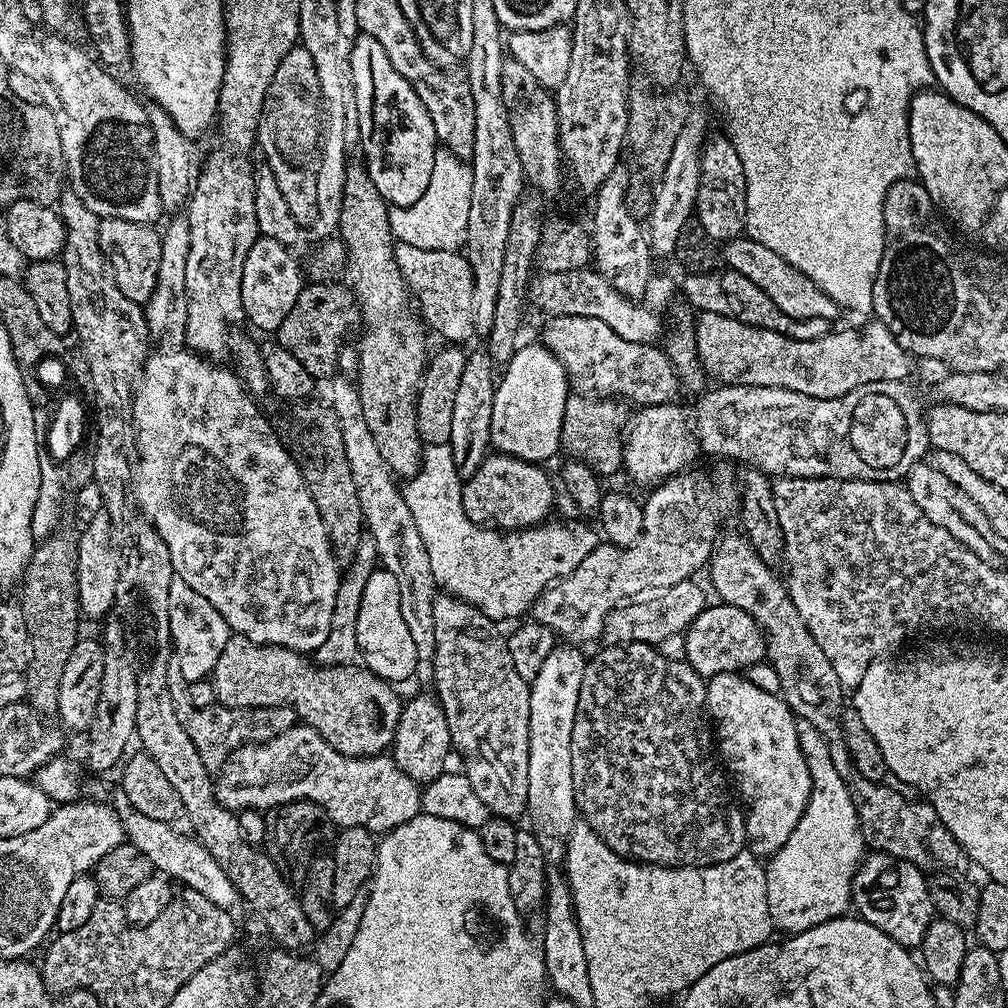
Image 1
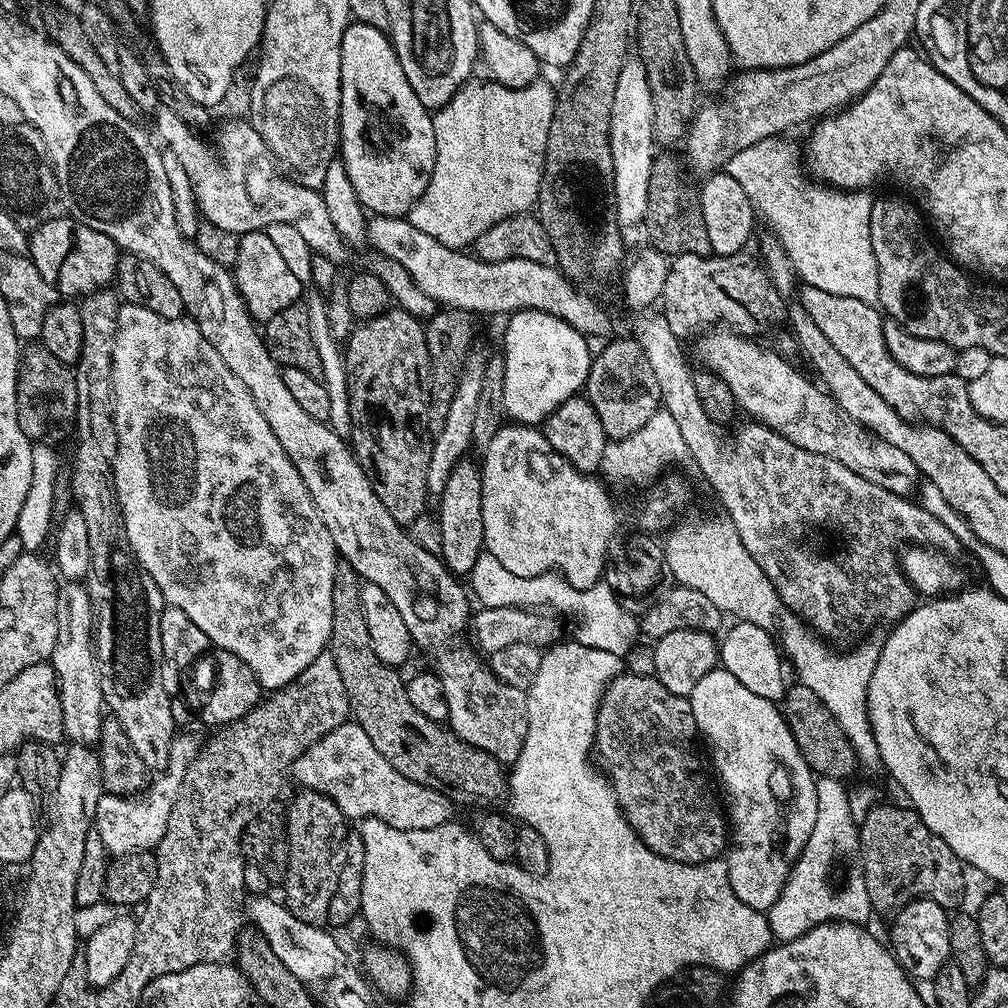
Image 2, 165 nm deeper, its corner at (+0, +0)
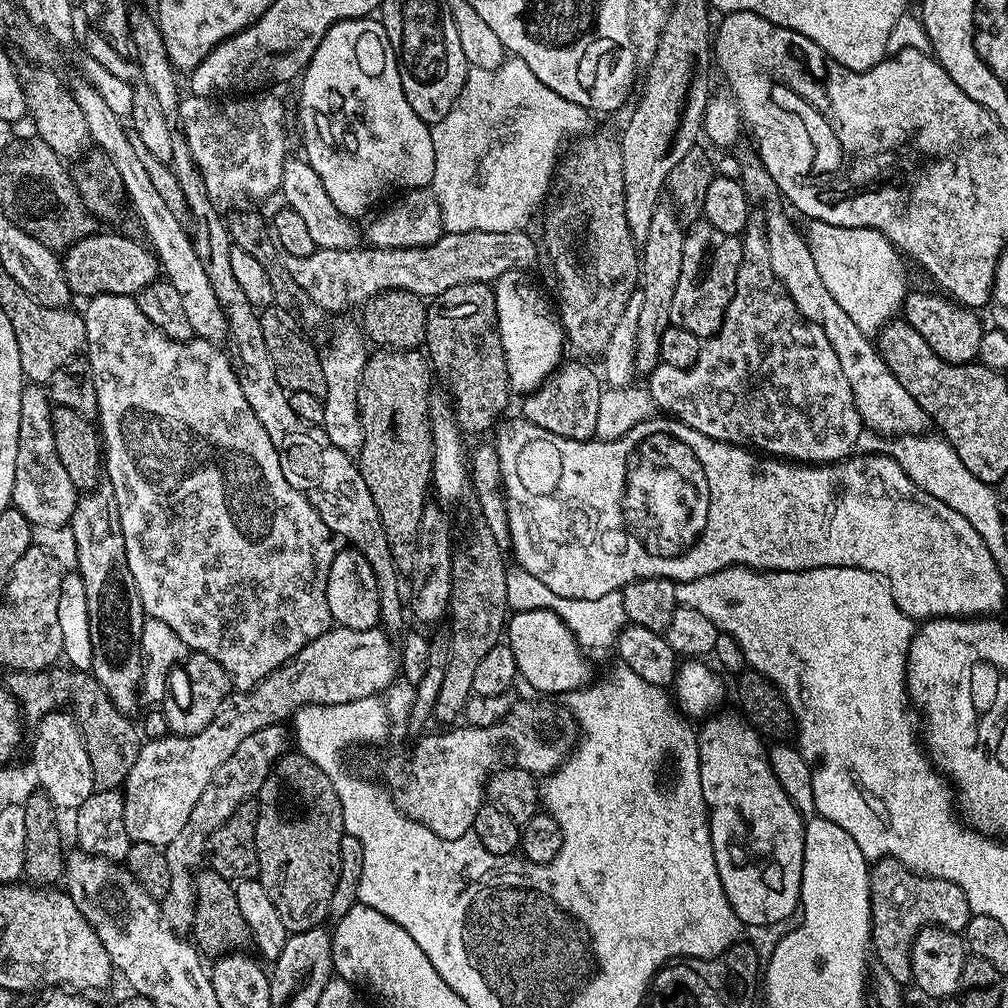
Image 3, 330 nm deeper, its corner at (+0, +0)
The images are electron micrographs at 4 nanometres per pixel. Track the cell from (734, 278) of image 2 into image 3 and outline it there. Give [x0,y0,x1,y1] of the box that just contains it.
[670,222,744,338]

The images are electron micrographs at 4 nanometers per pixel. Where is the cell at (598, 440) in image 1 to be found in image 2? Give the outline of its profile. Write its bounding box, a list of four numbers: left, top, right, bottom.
[586,339,662,441]

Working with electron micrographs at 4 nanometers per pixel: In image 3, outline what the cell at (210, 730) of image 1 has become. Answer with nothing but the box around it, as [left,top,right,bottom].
[162,723,290,932]

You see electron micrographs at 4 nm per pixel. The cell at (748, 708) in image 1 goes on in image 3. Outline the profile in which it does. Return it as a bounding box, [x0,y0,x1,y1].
[698,715,805,925]

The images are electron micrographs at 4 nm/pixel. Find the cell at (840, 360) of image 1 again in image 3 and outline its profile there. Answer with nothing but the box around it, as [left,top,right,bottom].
[902,291,986,364]

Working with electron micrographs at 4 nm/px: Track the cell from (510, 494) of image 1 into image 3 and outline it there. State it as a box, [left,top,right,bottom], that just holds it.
[494,418,1006,622]

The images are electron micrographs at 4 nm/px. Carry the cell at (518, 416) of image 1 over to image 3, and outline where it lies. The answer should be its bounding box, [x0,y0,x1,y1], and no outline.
[494,268,566,393]

